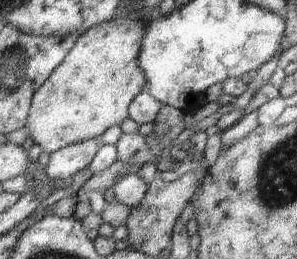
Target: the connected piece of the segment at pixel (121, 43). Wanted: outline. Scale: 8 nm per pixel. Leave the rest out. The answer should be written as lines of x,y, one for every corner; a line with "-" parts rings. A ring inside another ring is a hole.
139,16
116,18
96,26
79,36
66,59
55,69
46,84
35,93
29,113
27,129
36,144
48,153
57,152
68,144
77,144
101,137
116,124
130,118
131,103
146,91
147,77
139,64
140,48
147,29

